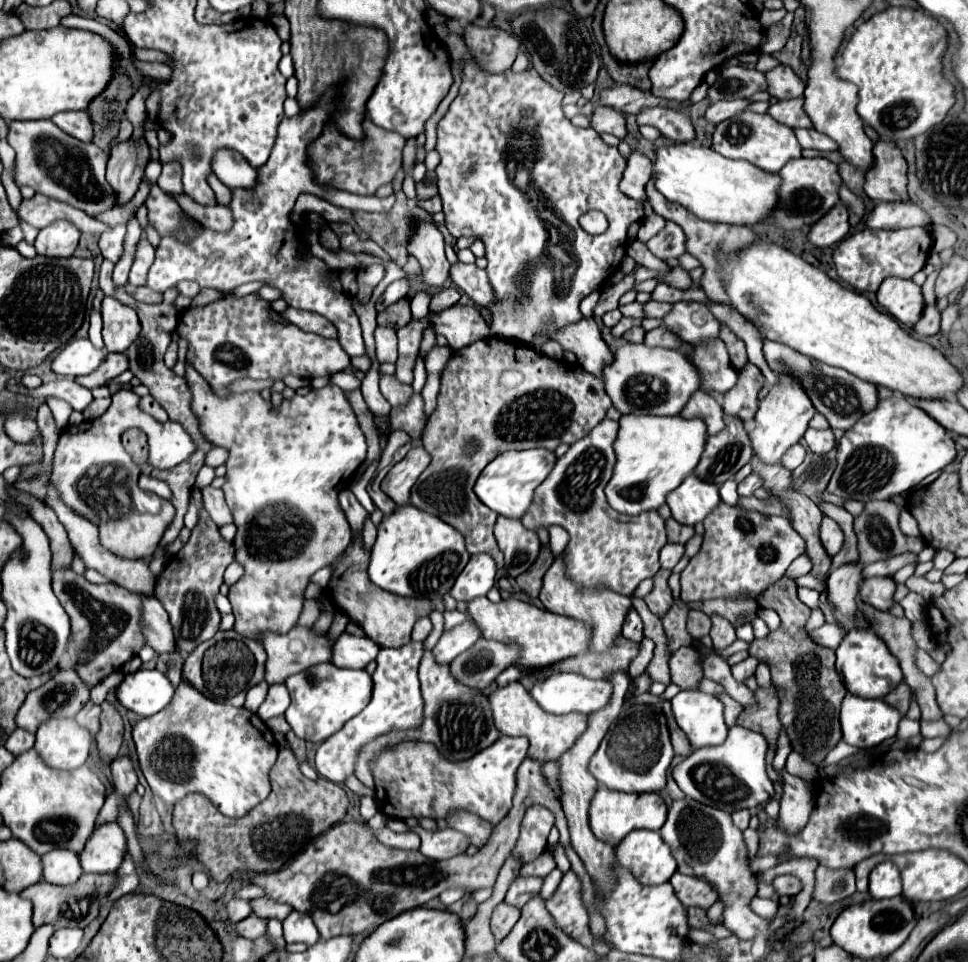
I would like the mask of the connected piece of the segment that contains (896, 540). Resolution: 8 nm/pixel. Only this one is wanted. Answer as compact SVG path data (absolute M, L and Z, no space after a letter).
M892 501L864 503L864 511L858 517L854 517L854 531L858 537L858 553L860 553L862 563L868 565L868 563L888 559L888 557L894 557L894 555L900 555L906 551L912 551L912 553L922 551L922 547L924 547L922 539L910 539L910 537L904 537L904 533L900 533L898 515L900 515L900 509Z

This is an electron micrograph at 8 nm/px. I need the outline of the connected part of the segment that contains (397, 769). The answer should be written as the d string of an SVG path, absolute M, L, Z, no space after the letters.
M502 735L490 749L482 749L470 759L448 761L432 743L406 741L388 747L370 761L376 789L384 789L394 819L446 819L454 811L474 813L498 825L512 807L516 789L516 769L526 759L528 739Z

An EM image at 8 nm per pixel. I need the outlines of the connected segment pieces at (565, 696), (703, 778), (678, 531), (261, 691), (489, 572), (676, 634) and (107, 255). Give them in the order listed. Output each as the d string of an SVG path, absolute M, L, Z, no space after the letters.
M558 673L540 679L530 695L548 713L594 713L600 711L612 695L610 681L586 679L578 673Z
M734 725L728 731L728 739L716 747L702 747L692 751L672 771L678 787L694 801L734 813L738 809L758 809L766 805L774 795L774 783L766 773L766 739L746 727Z
M666 519L666 535L668 535L668 543L682 543L684 545L694 535L694 527L682 525L674 519Z
M266 681L254 685L254 687L248 691L248 695L246 695L246 703L244 703L244 707L246 707L248 711L256 713L258 707L260 707L260 703L262 703L264 697L266 697L266 691L268 691L268 683L266 683Z
M476 553L470 557L464 571L458 575L450 595L456 601L472 601L474 597L486 595L496 581L496 563L488 553Z
M674 599L670 609L660 617L666 639L668 639L668 653L678 651L684 645L692 643L692 637L686 631L686 617L688 617L688 603L684 603L682 599Z
M118 225L118 227L112 227L112 231L108 231L100 237L100 251L102 251L104 259L110 259L110 261L120 259L124 235L126 235L126 225Z

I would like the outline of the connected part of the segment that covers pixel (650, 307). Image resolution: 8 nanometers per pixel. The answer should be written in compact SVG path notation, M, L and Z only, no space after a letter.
M648 301L648 303L644 303L644 315L646 315L646 317L664 317L670 307L672 307L672 305L668 305L668 303Z

